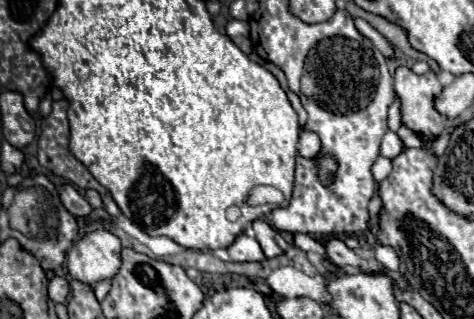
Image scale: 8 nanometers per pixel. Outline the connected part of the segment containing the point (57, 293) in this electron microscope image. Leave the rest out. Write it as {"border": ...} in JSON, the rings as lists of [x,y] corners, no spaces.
{"border":[[[64,277],[50,279],[50,283],[48,283],[48,297],[54,303],[66,303],[68,295],[70,295],[70,283]]]}

